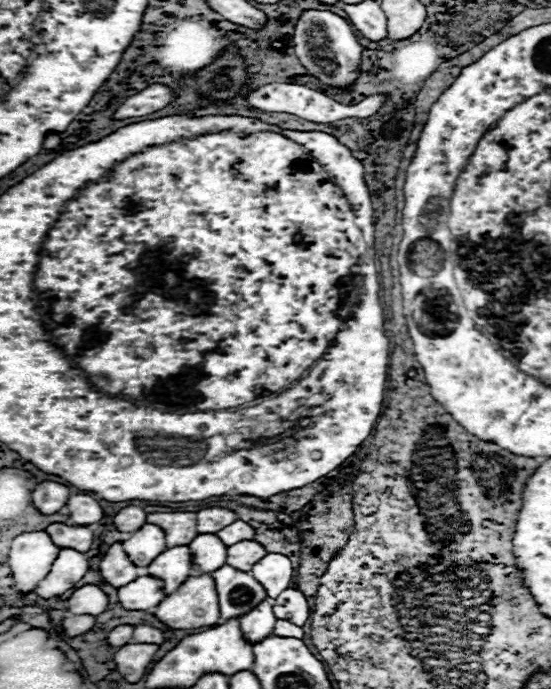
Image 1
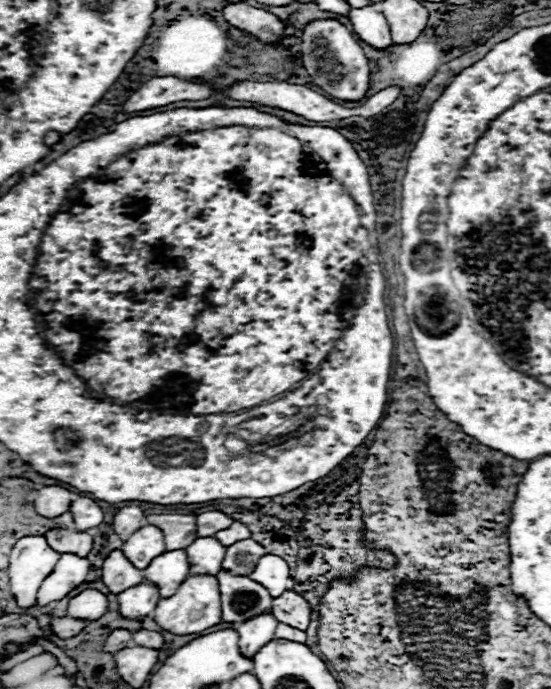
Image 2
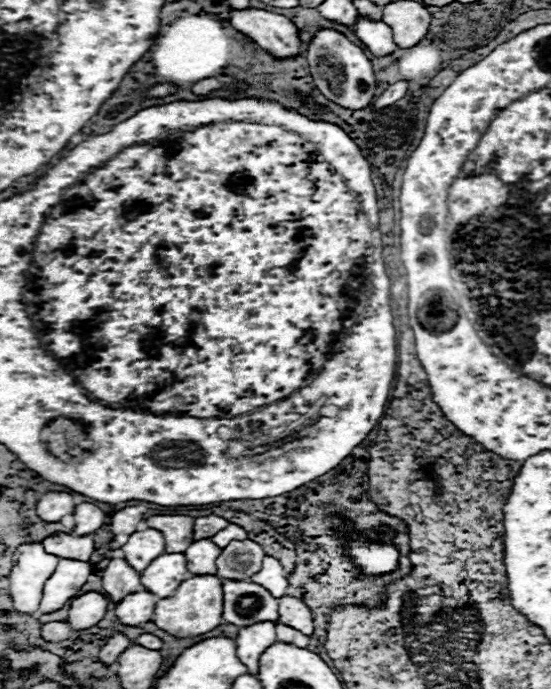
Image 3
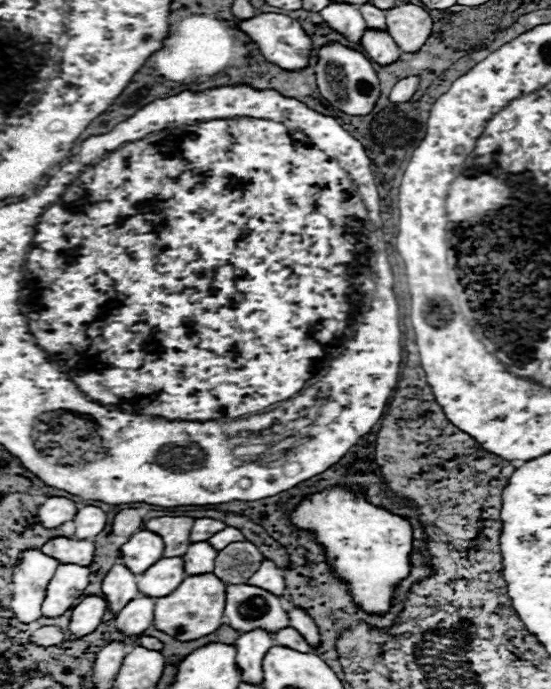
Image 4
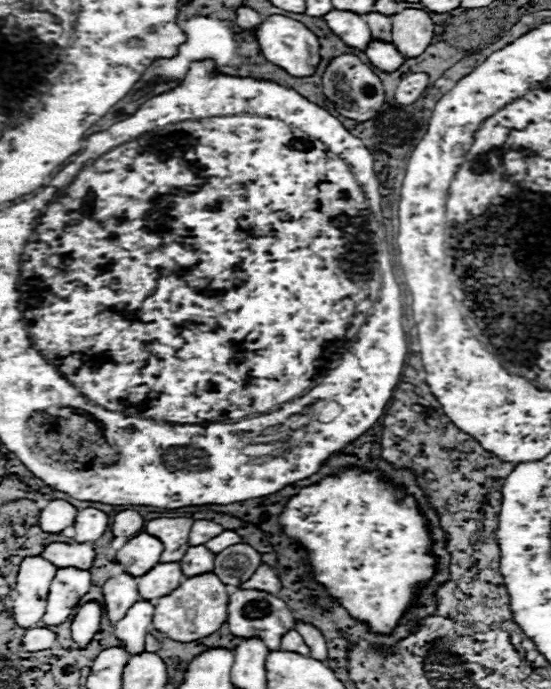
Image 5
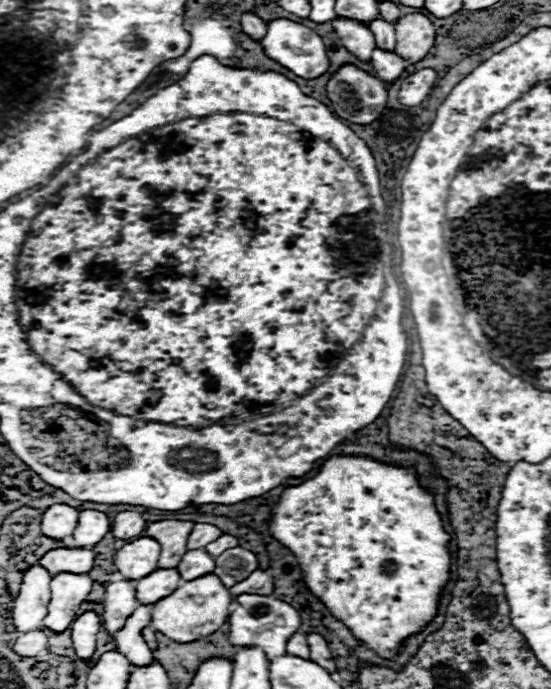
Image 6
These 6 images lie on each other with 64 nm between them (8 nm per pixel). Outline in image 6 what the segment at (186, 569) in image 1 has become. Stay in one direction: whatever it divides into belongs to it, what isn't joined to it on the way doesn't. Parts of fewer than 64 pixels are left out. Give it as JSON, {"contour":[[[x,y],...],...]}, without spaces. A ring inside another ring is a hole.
{"contour":[[[154,570],[146,578],[136,584],[136,600],[144,606],[158,602],[158,598],[166,598],[182,584],[178,570]]]}

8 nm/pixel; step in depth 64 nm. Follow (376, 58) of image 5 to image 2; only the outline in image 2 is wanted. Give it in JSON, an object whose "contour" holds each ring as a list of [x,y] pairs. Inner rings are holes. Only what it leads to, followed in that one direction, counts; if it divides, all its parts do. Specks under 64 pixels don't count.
{"contour":[[[374,4],[362,10],[352,8],[350,10],[350,22],[354,26],[354,32],[358,34],[360,40],[364,40],[366,44],[370,44],[372,48],[384,50],[388,46],[392,46],[392,36],[390,36],[390,28],[386,18],[374,10]]]}

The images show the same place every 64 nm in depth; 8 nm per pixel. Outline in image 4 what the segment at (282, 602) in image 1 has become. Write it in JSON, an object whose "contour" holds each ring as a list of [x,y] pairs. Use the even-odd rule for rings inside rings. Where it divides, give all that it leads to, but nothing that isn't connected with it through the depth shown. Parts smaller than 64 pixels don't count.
{"contour":[[[298,608],[288,610],[288,614],[290,614],[290,626],[294,626],[302,634],[302,638],[306,638],[306,642],[312,648],[312,652],[316,652],[316,648],[320,646],[320,632],[318,632],[314,620],[310,616],[306,616]]]}

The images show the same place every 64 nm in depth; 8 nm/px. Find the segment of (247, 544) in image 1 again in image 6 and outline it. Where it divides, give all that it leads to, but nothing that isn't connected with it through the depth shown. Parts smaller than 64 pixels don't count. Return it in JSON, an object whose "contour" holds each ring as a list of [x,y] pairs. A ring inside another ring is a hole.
{"contour":[[[236,546],[236,548],[230,548],[230,550],[222,552],[216,558],[214,574],[220,578],[220,582],[226,588],[230,588],[230,586],[234,586],[234,582],[240,582],[242,578],[248,578],[256,568],[258,568],[256,554]]]}

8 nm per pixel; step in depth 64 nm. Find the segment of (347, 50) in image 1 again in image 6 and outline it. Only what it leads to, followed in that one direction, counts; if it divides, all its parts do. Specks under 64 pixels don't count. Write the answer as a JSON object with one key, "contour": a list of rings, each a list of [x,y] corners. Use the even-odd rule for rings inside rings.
{"contour":[[[348,64],[348,66],[340,68],[336,74],[332,74],[326,90],[328,90],[328,98],[332,102],[334,112],[344,120],[350,120],[350,122],[362,124],[362,126],[376,122],[388,104],[388,92],[384,88],[384,84],[376,76],[370,76],[352,64]]]}

